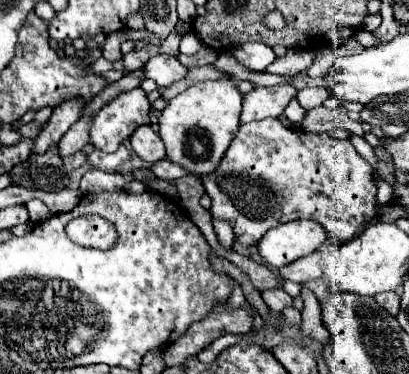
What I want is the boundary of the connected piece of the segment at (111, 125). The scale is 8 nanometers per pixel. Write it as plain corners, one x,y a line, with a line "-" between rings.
142,88
120,94
96,114
90,130
90,142
104,152
116,152
122,140
128,138
138,126
150,124
148,114
150,102

